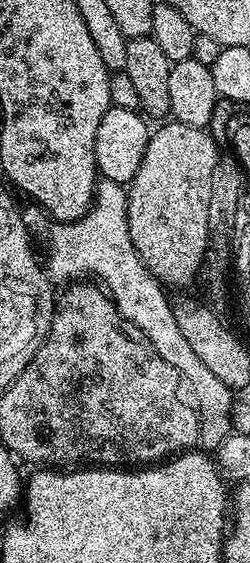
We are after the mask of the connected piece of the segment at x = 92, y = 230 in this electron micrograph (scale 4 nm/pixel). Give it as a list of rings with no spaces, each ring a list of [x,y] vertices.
[[[101,178],[93,192],[93,205],[78,220],[51,222],[43,209],[29,206],[23,212],[25,226],[34,237],[45,236],[45,248],[49,251],[47,272],[54,281],[92,278],[100,282],[115,302],[119,314],[135,322],[135,326],[139,326],[139,330],[147,334],[151,346],[155,346],[163,362],[171,362],[171,366],[177,368],[188,391],[189,388],[193,391],[197,419],[201,422],[200,447],[217,450],[230,439],[233,432],[234,393],[223,386],[223,382],[219,382],[219,378],[215,378],[215,374],[211,374],[211,370],[203,366],[203,362],[195,355],[195,350],[191,350],[187,338],[183,338],[183,333],[179,331],[179,322],[175,322],[170,297],[165,297],[166,289],[160,280],[145,269],[144,262],[139,258],[131,242],[131,230],[127,226],[128,197],[126,185]]]

